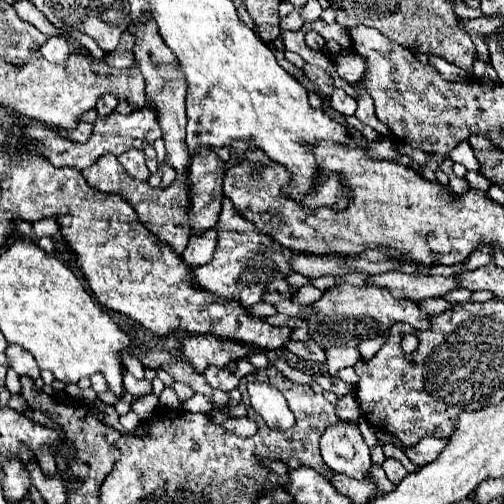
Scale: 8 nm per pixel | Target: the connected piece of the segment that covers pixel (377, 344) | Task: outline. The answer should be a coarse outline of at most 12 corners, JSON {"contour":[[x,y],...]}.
{"contour":[[386,333],[362,341],[360,355],[370,359],[386,341]]}

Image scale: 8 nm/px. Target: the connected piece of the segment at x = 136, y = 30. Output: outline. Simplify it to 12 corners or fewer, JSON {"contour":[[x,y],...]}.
{"contour":[[154,23],[130,27],[168,165],[188,169],[186,81]]}

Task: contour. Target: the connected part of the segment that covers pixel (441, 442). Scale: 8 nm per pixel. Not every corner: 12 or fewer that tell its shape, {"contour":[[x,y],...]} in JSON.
{"contour":[[424,437],[406,455],[414,465],[432,463],[448,443]]}

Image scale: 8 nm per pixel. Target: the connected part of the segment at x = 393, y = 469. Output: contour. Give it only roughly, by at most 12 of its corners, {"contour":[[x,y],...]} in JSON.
{"contour":[[386,459],[382,469],[392,483],[400,483],[408,471],[396,459]]}

